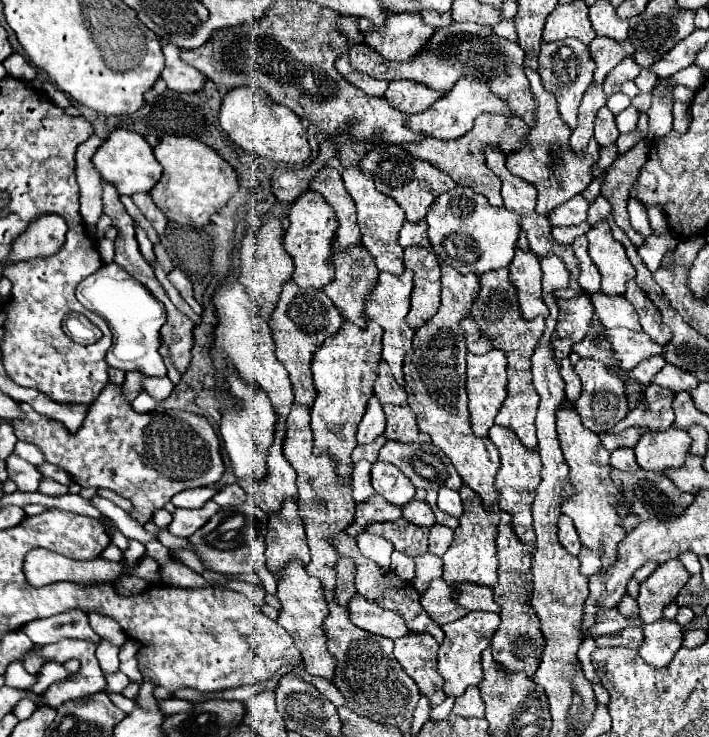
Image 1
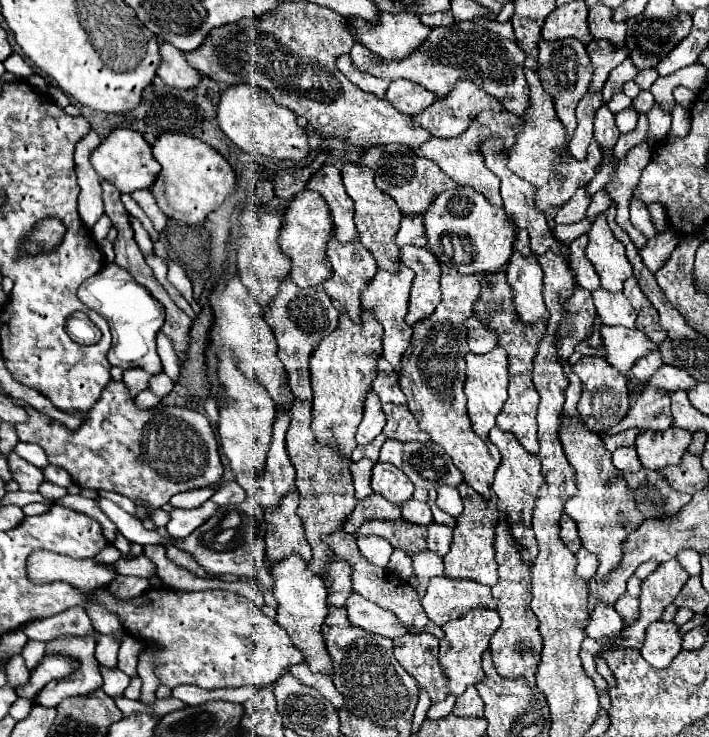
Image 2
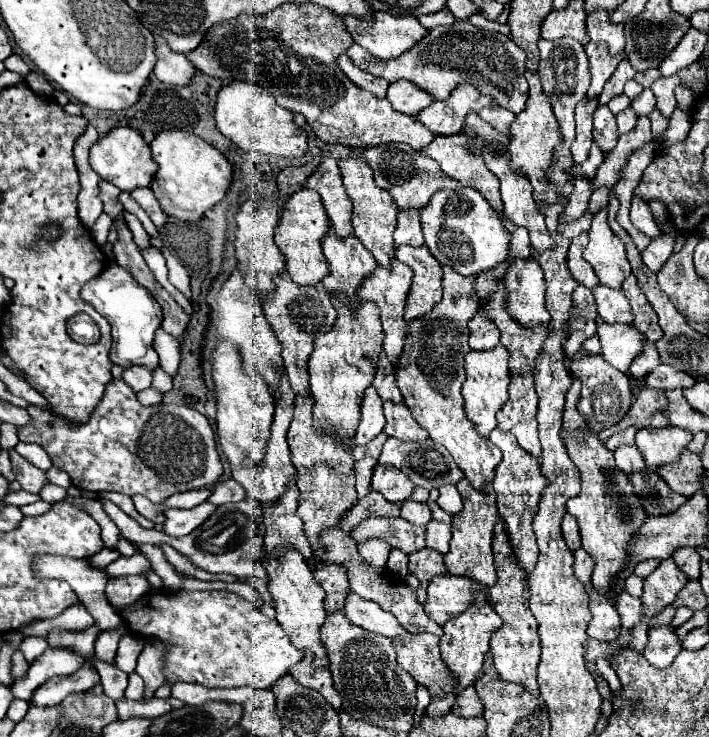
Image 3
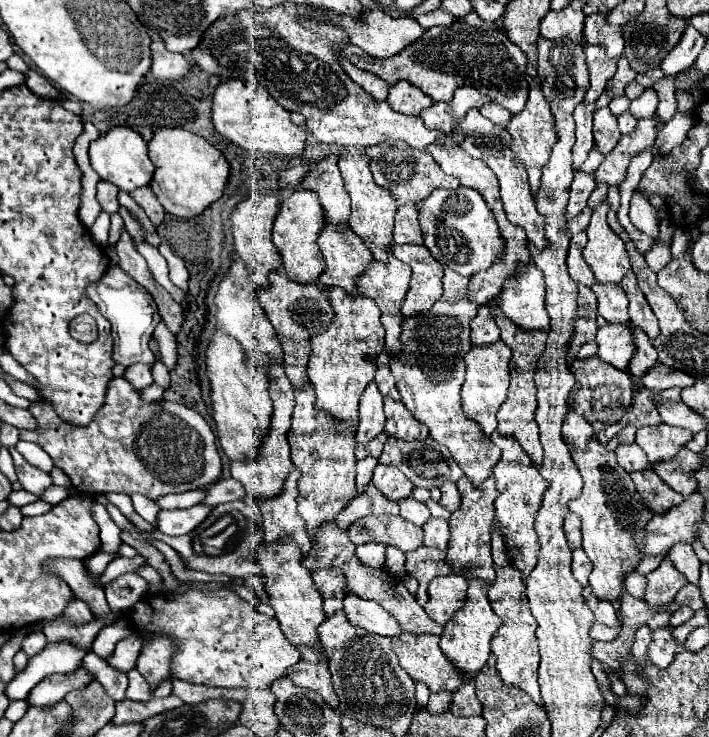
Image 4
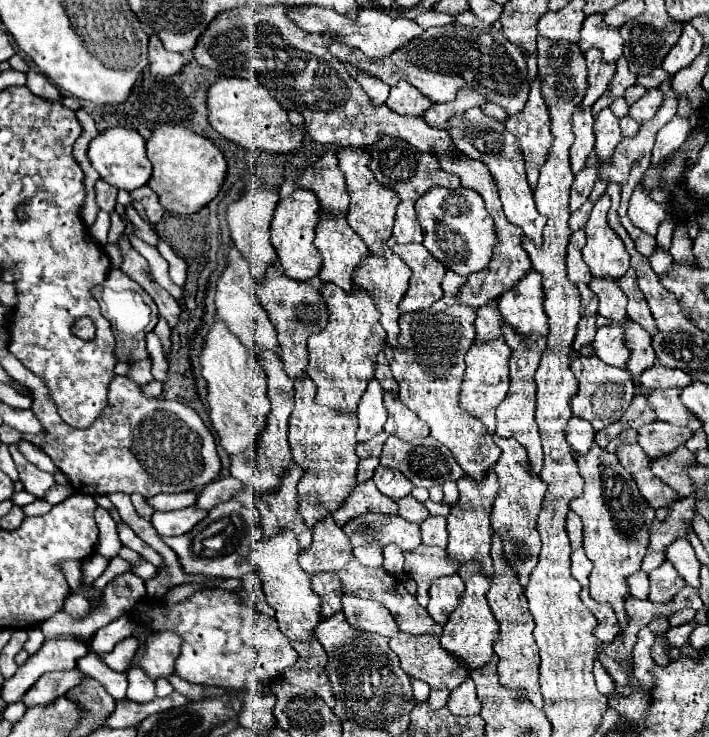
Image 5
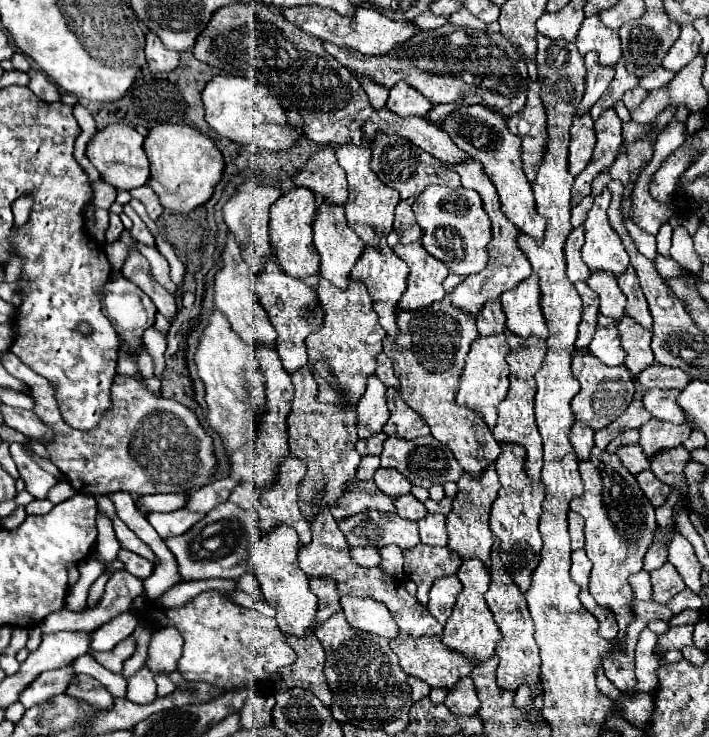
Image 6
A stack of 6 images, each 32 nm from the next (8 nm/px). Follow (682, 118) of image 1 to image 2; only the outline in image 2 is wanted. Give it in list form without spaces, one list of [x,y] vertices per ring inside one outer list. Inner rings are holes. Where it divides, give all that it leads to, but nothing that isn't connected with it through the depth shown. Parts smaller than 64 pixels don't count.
[[[676,102],[672,108],[672,130],[668,136],[684,138],[688,134],[688,130],[690,130],[690,112]]]

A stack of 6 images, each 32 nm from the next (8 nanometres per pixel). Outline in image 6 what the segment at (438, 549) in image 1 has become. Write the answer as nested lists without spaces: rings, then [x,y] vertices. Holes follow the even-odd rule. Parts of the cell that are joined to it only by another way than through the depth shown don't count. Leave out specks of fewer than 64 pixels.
[[[428,514],[418,522],[420,526],[420,538],[422,544],[428,546],[446,546],[448,534],[446,534],[446,516],[442,514]]]

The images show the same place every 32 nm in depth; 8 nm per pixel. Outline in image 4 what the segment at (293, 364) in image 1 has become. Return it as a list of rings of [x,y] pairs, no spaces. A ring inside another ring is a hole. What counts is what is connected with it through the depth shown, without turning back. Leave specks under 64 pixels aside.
[[[284,272],[270,274],[270,282],[272,282],[270,288],[258,290],[260,306],[264,308],[266,318],[272,322],[276,336],[282,344],[286,376],[290,378],[292,386],[296,390],[300,390],[308,380],[306,366],[308,366],[308,356],[312,350],[310,338],[328,330],[328,326],[332,324],[332,318],[334,318],[334,310],[330,306],[326,290],[324,288],[320,290],[316,284],[296,284]]]

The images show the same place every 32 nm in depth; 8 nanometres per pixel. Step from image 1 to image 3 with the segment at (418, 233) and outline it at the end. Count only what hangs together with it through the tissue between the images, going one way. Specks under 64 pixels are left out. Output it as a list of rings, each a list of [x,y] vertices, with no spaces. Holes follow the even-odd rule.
[[[400,212],[398,228],[394,232],[394,242],[396,242],[396,246],[404,244],[415,247],[424,246],[424,236],[418,212]]]

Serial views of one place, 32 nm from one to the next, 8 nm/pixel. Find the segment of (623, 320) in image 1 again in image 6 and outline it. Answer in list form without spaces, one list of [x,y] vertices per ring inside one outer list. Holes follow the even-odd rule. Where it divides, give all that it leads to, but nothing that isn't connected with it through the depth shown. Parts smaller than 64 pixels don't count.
[[[590,276],[588,286],[598,294],[600,298],[600,314],[610,316],[616,322],[622,320],[624,316],[624,306],[626,306],[626,296],[616,284],[614,276]]]

